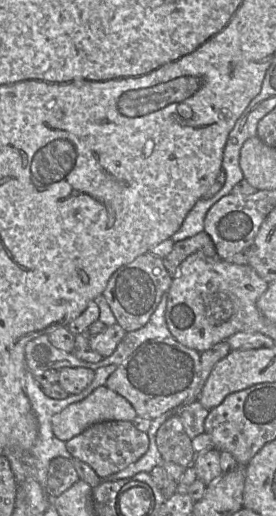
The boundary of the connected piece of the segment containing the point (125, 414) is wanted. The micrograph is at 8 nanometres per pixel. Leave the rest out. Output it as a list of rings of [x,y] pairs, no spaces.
[[[107,386],[96,388],[80,402],[67,406],[52,418],[55,437],[66,443],[90,426],[106,421],[130,421],[137,416],[133,406]]]

